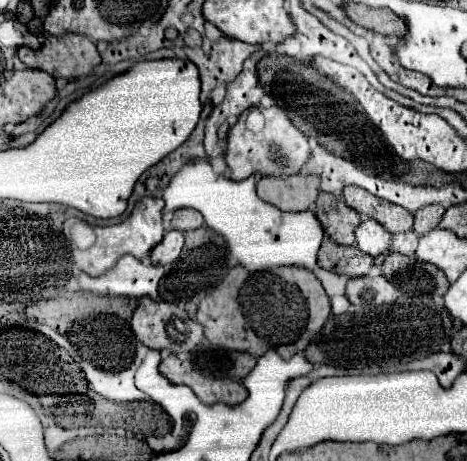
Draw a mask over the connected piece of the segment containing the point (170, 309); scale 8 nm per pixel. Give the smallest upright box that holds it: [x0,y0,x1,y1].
[132,297,204,353]

